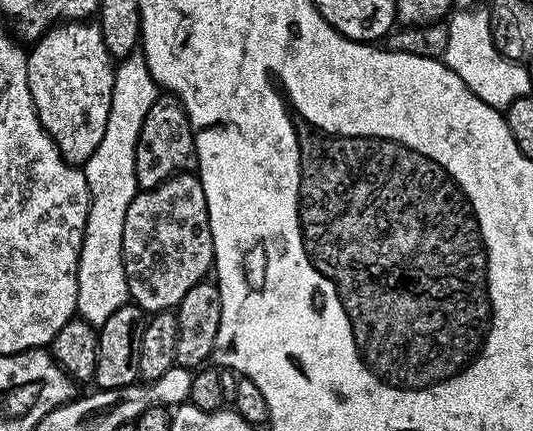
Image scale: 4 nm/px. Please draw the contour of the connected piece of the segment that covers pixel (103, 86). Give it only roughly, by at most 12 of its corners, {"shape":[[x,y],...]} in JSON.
{"shape":[[54,24],[28,48],[42,129],[85,164],[111,113],[99,27]]}

